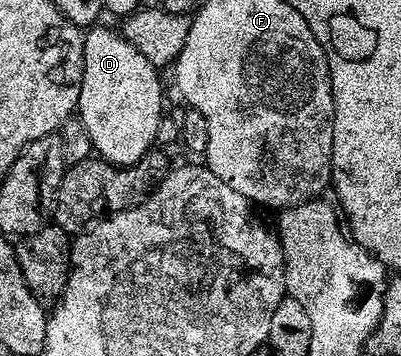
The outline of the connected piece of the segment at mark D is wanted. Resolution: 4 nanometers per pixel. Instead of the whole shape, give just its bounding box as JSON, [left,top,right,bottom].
[77,26,165,167]

